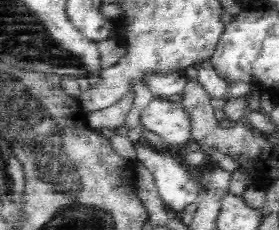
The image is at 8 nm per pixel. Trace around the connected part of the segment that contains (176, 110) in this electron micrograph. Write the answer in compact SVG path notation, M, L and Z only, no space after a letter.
M152 98L141 111L140 125L162 137L168 145L183 146L191 138L192 114L180 103Z

